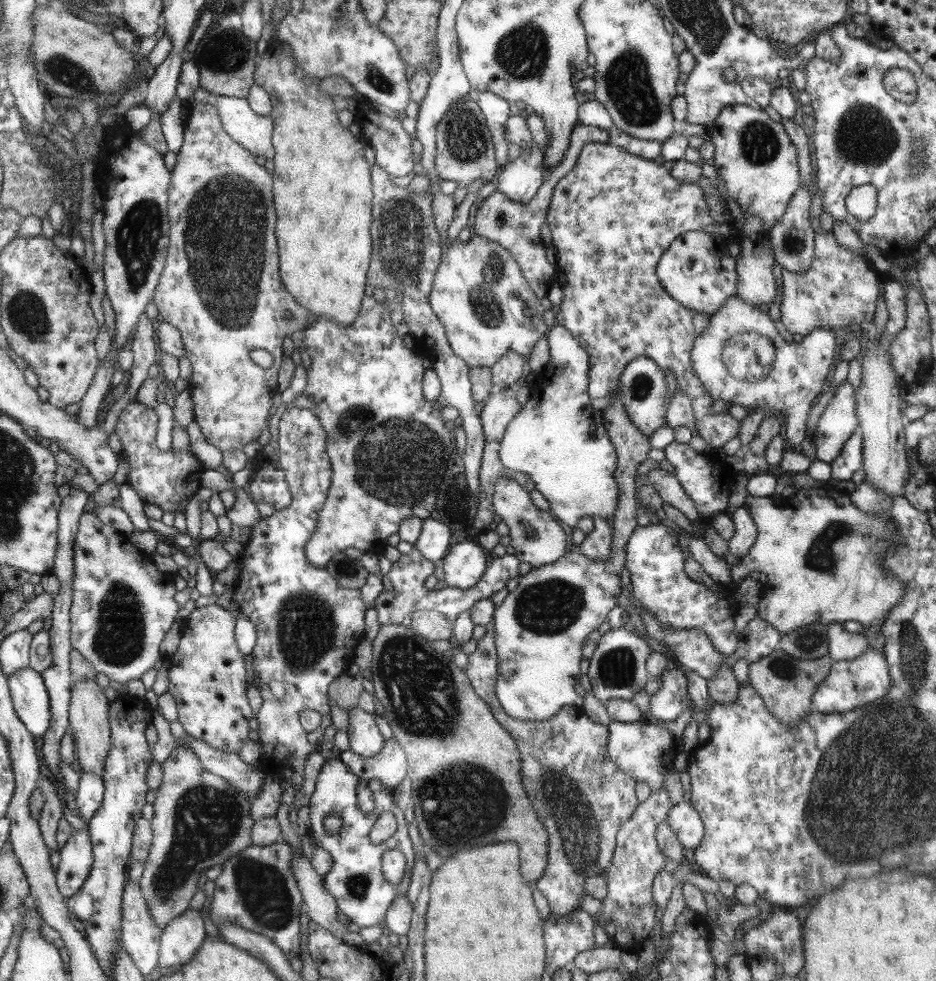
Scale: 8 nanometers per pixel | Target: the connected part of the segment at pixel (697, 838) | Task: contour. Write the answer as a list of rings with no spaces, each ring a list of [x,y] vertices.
[[[686,801],[673,804],[667,821],[687,852],[695,852],[702,842],[705,826],[694,807]]]

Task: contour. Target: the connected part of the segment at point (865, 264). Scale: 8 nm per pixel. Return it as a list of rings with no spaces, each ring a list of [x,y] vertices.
[[[819,216],[811,220],[811,225],[815,231],[815,256],[810,269],[796,273],[782,268],[784,289],[780,321],[790,334],[802,336],[808,336],[820,326],[836,332],[840,328],[848,328],[850,324],[872,321],[880,296],[880,276],[866,257],[840,246],[832,231],[825,232]]]

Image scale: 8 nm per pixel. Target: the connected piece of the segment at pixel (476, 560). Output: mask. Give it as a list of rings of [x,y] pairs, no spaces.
[[[459,542],[444,558],[445,581],[449,587],[468,590],[482,579],[486,564],[488,556],[484,548],[474,542]]]

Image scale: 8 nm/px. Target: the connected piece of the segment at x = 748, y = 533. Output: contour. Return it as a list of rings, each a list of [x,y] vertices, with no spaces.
[[[744,505],[732,512],[732,522],[735,524],[735,533],[729,542],[729,552],[742,558],[750,552],[752,545],[756,543],[757,526],[750,511]]]

